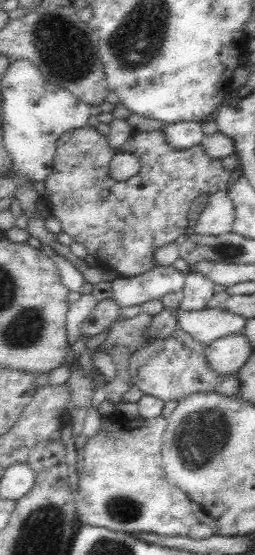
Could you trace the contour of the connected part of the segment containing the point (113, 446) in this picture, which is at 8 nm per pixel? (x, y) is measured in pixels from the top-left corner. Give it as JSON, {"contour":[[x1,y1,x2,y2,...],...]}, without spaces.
{"contour":[[101,415,99,428,94,436,86,439,82,470,75,488,77,519,82,524,103,526,113,531,130,534,158,534,164,538,186,536,190,528,198,523,192,511,192,500,171,483,162,464,162,444,167,419,157,416,143,419,140,416,127,419,124,415]]}

